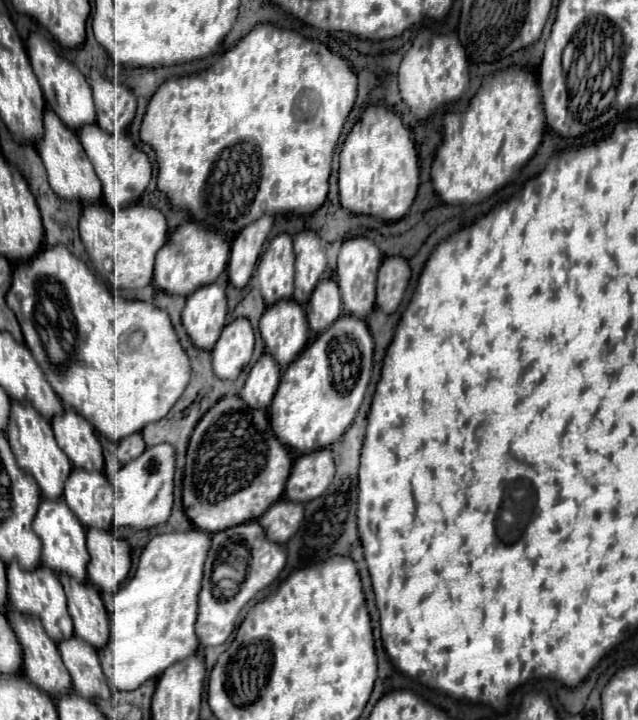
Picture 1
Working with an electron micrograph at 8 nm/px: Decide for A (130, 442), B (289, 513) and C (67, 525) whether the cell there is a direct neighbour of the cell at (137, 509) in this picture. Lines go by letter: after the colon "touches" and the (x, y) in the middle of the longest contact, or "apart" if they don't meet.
A: touches (135, 458)
B: apart
C: apart

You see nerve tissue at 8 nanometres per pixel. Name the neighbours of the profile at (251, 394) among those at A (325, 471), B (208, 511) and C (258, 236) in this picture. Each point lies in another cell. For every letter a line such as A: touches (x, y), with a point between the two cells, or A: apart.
A: apart
B: touches (249, 406)
C: apart

